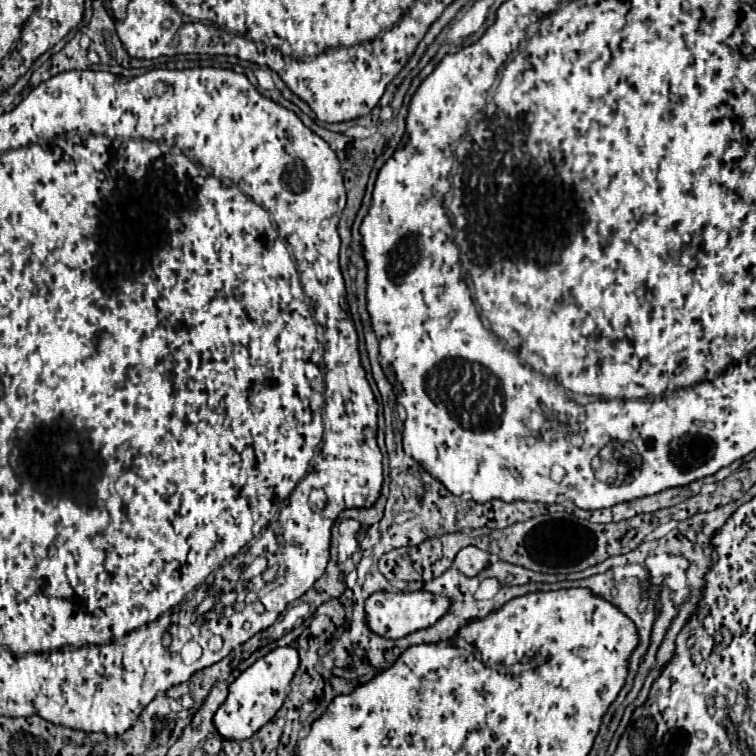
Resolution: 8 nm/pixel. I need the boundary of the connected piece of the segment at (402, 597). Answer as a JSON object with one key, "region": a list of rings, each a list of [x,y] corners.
{"region":[[[379,591],[373,593],[367,601],[365,601],[365,611],[369,617],[369,627],[385,637],[385,639],[401,639],[407,637],[419,629],[427,629],[431,625],[435,625],[441,617],[447,615],[451,607],[451,601],[443,595],[435,595],[435,593],[427,593],[427,591]]]}

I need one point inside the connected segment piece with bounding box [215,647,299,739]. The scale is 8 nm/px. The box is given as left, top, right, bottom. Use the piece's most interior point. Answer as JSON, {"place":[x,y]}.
{"place":[257,694]}

